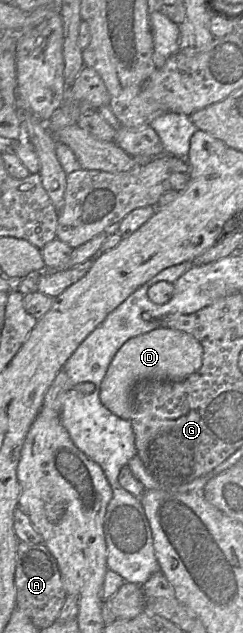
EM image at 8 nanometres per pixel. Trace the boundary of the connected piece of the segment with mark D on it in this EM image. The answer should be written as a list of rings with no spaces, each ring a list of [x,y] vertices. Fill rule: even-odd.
[[[157,328],[127,340],[113,357],[100,385],[100,401],[111,413],[131,420],[131,392],[143,380],[179,381],[202,366],[203,347],[192,335],[171,328]]]

